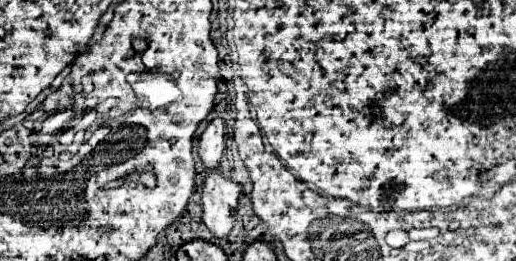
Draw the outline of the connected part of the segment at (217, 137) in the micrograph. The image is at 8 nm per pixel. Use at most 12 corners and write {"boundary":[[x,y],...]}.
{"boundary":[[224,119],[208,123],[198,155],[214,169],[224,153]]}

